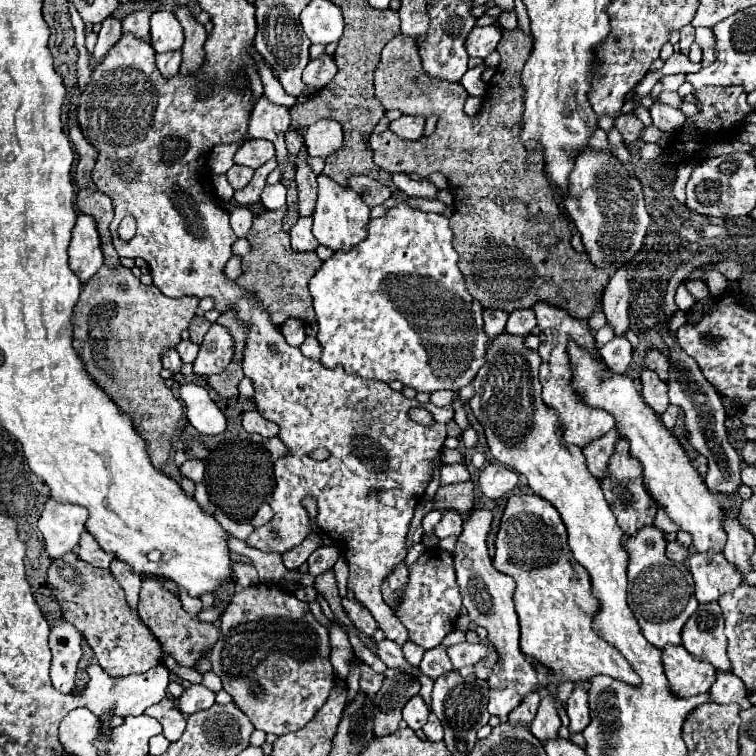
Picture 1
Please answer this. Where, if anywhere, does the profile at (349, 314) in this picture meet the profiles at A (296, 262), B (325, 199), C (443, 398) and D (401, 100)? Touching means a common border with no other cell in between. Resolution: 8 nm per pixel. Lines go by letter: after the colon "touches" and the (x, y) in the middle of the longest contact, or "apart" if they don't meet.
A: touches (311, 294)
B: touches (357, 242)
C: touches (442, 389)
D: touches (460, 269)

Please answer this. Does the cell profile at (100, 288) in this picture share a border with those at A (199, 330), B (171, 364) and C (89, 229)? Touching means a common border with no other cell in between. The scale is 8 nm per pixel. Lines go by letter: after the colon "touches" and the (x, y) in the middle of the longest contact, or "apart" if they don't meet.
A: touches (191, 320)
B: touches (163, 354)
C: touches (99, 241)

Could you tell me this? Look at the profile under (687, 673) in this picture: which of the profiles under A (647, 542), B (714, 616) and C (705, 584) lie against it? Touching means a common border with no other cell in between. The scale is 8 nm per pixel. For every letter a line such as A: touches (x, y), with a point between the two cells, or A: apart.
A: touches (671, 644)
B: touches (699, 659)
C: apart

